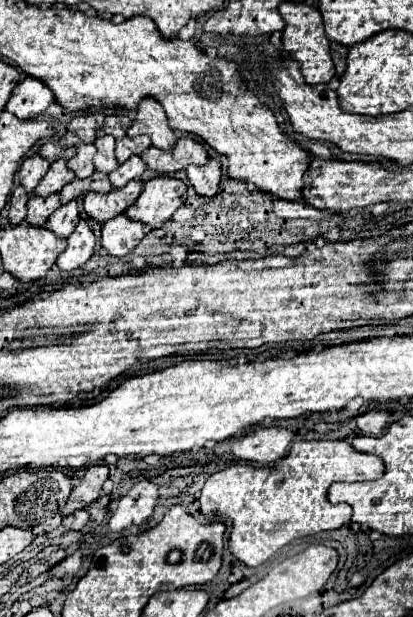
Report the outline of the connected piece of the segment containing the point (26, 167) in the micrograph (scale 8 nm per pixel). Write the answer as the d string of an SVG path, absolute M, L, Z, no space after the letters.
M34 155L34 157L26 157L20 171L18 171L18 183L26 189L28 195L34 193L34 187L40 183L40 179L46 175L46 171L50 169L50 161L40 157L40 155Z

